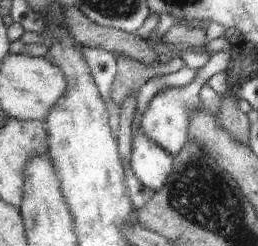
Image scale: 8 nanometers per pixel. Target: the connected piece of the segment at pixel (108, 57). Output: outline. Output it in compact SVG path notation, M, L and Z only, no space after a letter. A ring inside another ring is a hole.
M78 46L78 52L82 56L82 60L86 62L90 76L94 80L94 86L100 94L100 100L106 108L106 118L108 118L108 126L110 132L114 134L114 138L118 138L118 120L120 120L120 106L112 102L110 98L110 88L116 76L116 58L112 52L100 50L100 48L88 48L88 46Z

